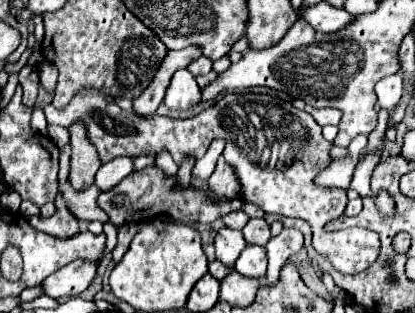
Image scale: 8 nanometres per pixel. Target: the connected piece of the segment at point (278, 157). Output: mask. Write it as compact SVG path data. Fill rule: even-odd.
M90 87L78 91L62 109L46 105L44 113L48 123L60 127L70 127L74 121L82 121L90 143L96 147L102 163L108 163L122 155L156 155L162 149L168 149L174 161L180 165L184 157L200 159L212 139L222 137L226 141L224 159L234 167L242 183L242 199L256 203L266 213L300 217L310 223L312 231L320 231L328 221L342 217L348 203L346 193L342 193L340 189L314 189L314 177L330 163L328 151L332 147L332 143L322 137L320 125L310 117L310 113L300 111L292 103L280 101L270 95L228 93L220 97L212 107L180 121L170 117L130 115L122 111L110 95Z

